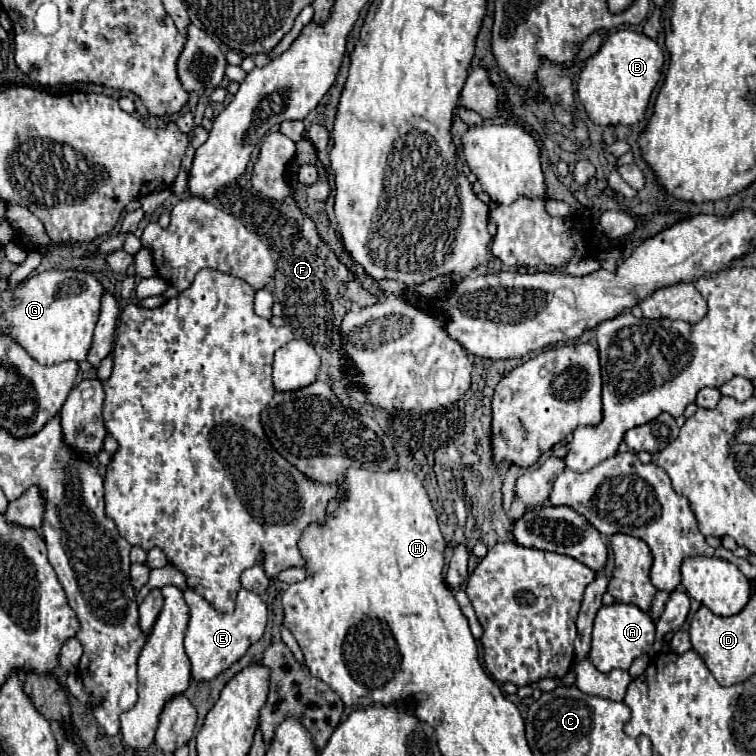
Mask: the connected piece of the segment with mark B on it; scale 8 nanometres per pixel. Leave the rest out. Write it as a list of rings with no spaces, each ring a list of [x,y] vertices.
[[[619,29],[611,33],[601,49],[587,59],[579,81],[577,95],[589,119],[599,127],[627,125],[633,127],[643,121],[651,93],[661,77],[665,57],[661,47],[643,33]]]

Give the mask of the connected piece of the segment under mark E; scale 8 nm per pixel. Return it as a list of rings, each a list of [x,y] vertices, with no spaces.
[[[187,589],[183,597],[191,609],[191,619],[185,635],[185,651],[191,661],[193,679],[207,681],[217,677],[229,665],[239,661],[247,653],[247,649],[263,637],[267,625],[267,605],[257,593],[239,589],[233,613],[219,613],[211,603],[205,601],[205,597],[197,595],[197,591],[193,589]]]

